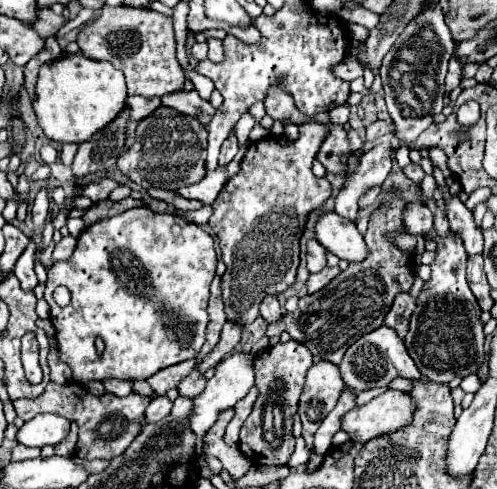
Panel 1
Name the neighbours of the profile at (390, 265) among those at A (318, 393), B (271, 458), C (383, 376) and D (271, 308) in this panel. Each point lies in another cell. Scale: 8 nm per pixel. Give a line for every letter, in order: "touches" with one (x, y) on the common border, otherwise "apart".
A: touches (327, 361)
B: touches (304, 347)
C: touches (356, 341)
D: touches (278, 321)

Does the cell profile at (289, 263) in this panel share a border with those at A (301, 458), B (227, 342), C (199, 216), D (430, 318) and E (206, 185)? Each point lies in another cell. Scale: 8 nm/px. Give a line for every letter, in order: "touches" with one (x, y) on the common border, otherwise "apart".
A: apart
B: touches (236, 321)
C: touches (210, 214)
D: apart
E: touches (233, 175)

